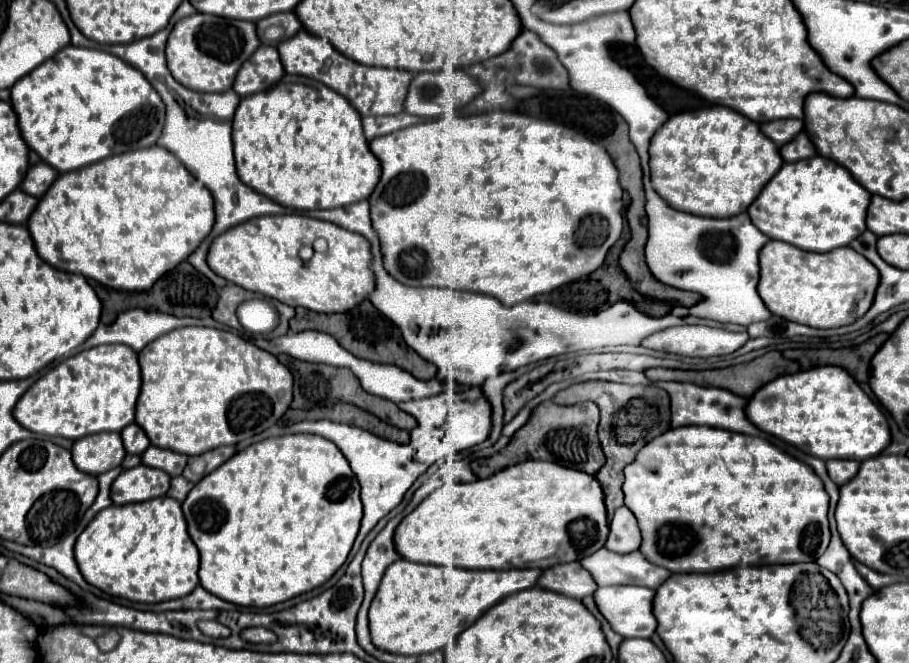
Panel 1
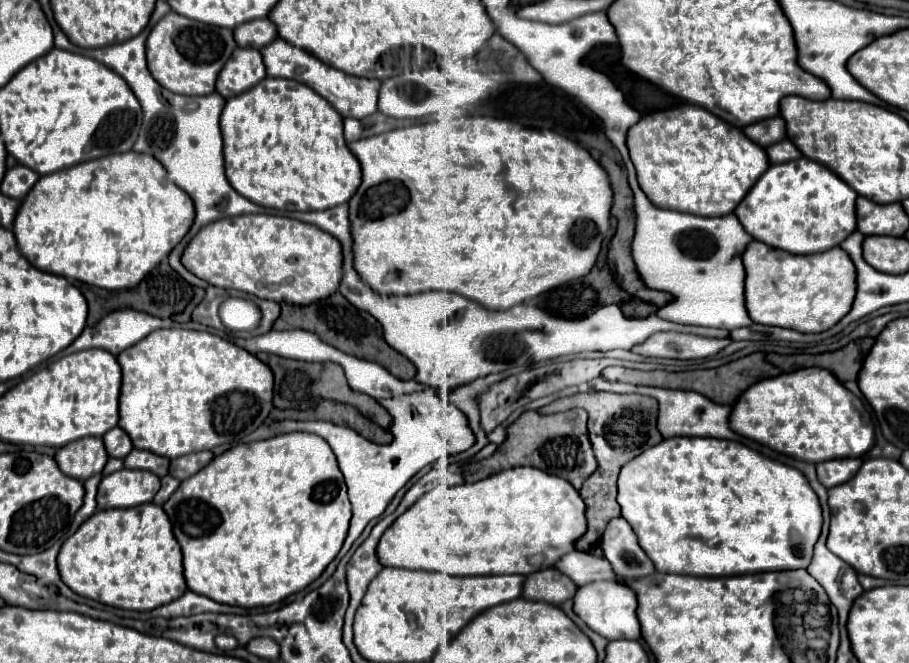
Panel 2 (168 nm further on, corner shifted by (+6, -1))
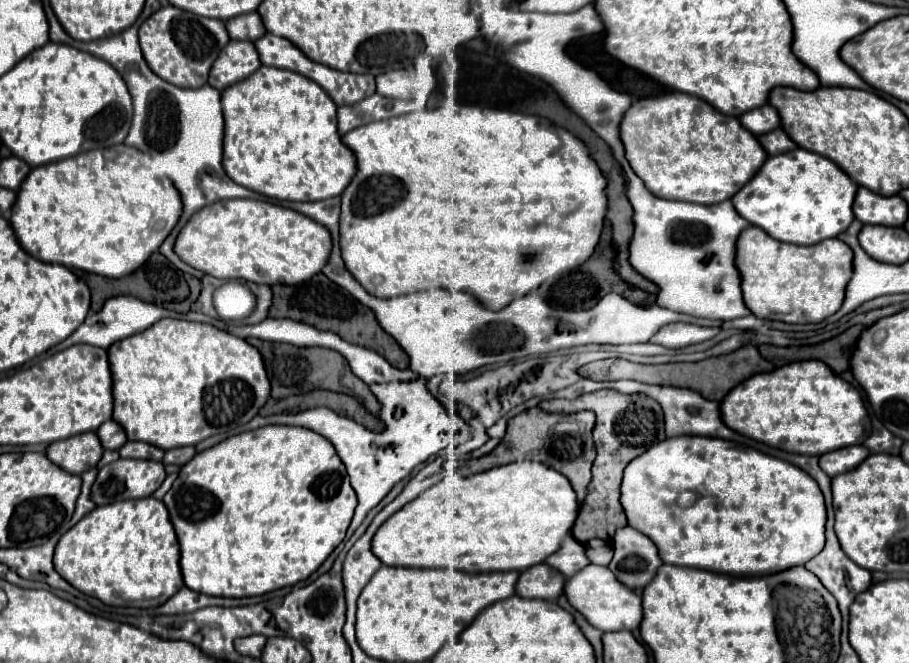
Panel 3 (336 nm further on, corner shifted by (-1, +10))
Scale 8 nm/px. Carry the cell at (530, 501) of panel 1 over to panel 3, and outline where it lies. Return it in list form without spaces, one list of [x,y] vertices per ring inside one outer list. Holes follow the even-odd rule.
[[[523,460],[469,478],[445,476],[377,530],[373,554],[387,566],[523,572],[561,548],[577,514],[577,494],[569,480],[541,462]]]

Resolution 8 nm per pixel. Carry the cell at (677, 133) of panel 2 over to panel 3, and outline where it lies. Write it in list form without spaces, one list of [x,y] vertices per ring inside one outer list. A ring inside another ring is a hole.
[[[669,92],[665,96],[637,100],[623,116],[621,140],[625,144],[625,156],[635,174],[645,182],[649,192],[667,200],[685,200],[697,204],[731,200],[767,160],[767,152],[761,148],[757,136],[743,128],[737,118],[717,112],[705,100],[685,92]]]

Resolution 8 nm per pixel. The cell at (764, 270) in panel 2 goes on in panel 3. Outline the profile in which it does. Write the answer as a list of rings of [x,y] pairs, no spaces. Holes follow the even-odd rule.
[[[749,226],[737,240],[737,266],[741,270],[743,300],[755,316],[809,324],[821,322],[841,308],[847,282],[853,274],[853,252],[839,238],[813,246],[795,246],[777,242],[765,230]]]

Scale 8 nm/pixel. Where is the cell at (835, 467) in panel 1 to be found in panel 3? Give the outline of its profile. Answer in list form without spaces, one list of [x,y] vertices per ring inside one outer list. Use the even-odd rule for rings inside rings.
[[[859,444],[859,446],[847,446],[847,448],[839,448],[833,452],[827,452],[819,458],[819,466],[823,468],[823,472],[827,476],[837,476],[843,472],[849,472],[853,468],[857,468],[865,458],[869,456],[869,450]]]

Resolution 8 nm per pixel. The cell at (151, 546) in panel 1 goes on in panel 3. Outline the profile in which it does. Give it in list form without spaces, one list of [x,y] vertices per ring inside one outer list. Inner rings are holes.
[[[153,496],[91,510],[61,536],[53,564],[69,584],[109,606],[161,606],[183,586],[175,528],[165,504]]]

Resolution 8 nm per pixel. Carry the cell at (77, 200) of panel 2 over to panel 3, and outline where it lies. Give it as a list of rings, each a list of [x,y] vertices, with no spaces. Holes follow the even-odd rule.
[[[119,144],[113,148],[103,148],[103,150],[89,150],[89,152],[81,152],[73,158],[65,158],[59,162],[51,162],[45,166],[37,166],[29,172],[29,176],[25,178],[25,182],[21,184],[19,192],[17,192],[17,202],[13,204],[11,210],[11,226],[15,230],[15,236],[21,244],[21,248],[25,252],[29,252],[33,258],[43,260],[43,262],[53,262],[53,264],[63,264],[67,268],[81,268],[85,272],[93,272],[99,276],[107,276],[107,278],[121,278],[121,276],[129,276],[131,272],[135,272],[139,266],[143,266],[147,262],[147,258],[159,250],[159,246],[163,244],[165,236],[169,236],[169,232],[177,226],[181,218],[181,194],[177,192],[175,184],[167,178],[167,176],[157,176],[155,168],[153,168],[153,160],[147,152],[141,152],[137,148],[131,148],[127,144]]]

